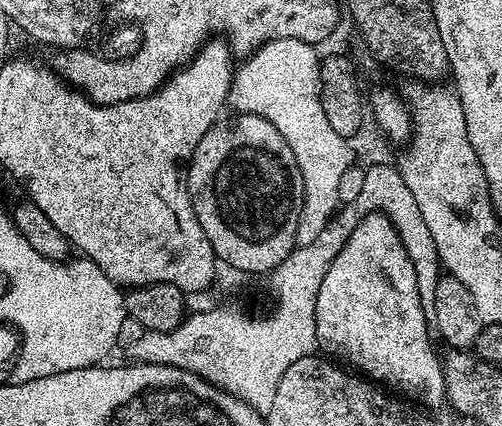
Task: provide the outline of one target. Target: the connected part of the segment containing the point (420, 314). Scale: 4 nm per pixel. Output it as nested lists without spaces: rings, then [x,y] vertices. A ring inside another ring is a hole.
[[[369,212],[359,220],[348,242],[344,242],[340,254],[336,254],[332,266],[328,266],[324,282],[320,282],[320,294],[316,294],[318,348],[323,353],[331,352],[326,353],[331,357],[339,356],[334,357],[339,361],[347,360],[342,361],[347,365],[355,364],[350,366],[357,369],[363,377],[387,389],[399,388],[407,401],[415,400],[410,402],[415,405],[423,404],[418,405],[423,409],[438,408],[446,400],[446,373],[443,361],[440,356],[438,360],[433,346],[430,345],[432,328],[428,323],[427,305],[425,308],[422,304],[425,303],[418,289],[418,275],[394,223],[380,212]]]

